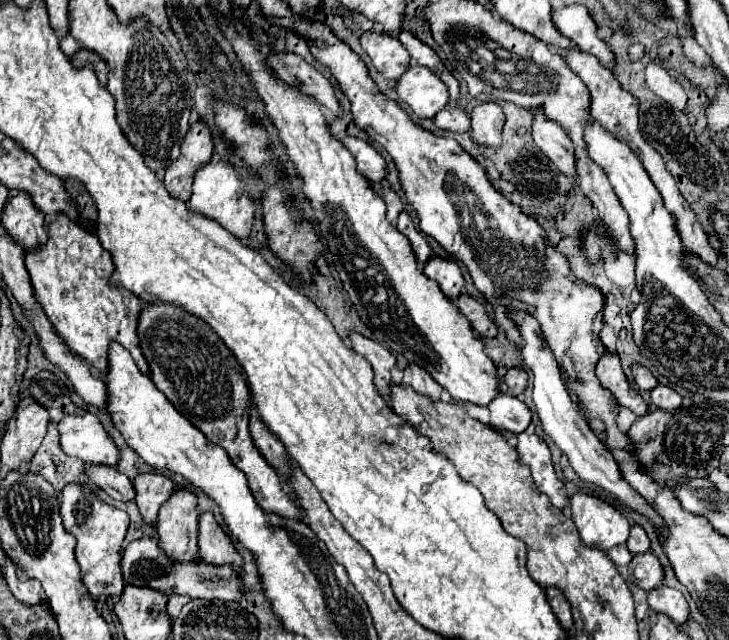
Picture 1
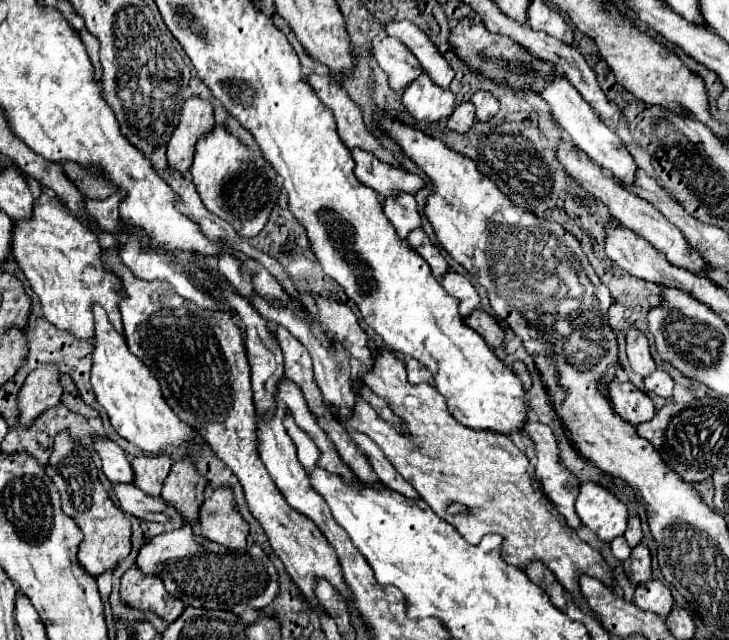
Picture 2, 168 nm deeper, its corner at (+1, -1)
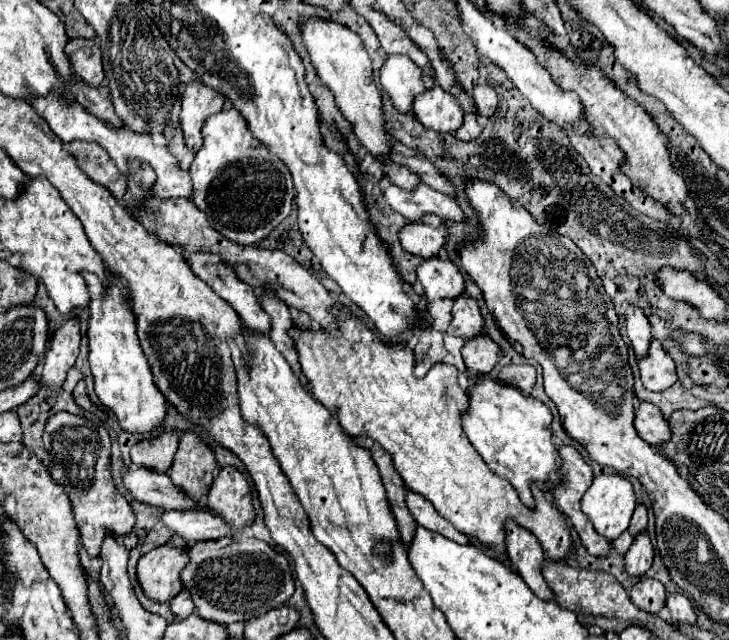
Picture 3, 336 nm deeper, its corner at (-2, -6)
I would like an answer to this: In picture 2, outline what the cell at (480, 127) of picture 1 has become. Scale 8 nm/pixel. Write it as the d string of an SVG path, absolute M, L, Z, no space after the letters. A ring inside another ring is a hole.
M484 91L474 93L470 101L476 107L476 119L478 121L484 121L484 123L490 121L498 113L498 109L500 109L500 103L496 101L496 97L490 95L490 93L484 93Z

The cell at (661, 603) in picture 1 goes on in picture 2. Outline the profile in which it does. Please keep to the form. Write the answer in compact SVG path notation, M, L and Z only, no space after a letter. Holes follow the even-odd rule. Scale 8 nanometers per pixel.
M650 579L648 583L642 583L642 585L636 587L634 603L640 609L652 611L660 617L668 617L672 607L674 607L674 599L672 599L670 589L664 583L656 581L656 579Z

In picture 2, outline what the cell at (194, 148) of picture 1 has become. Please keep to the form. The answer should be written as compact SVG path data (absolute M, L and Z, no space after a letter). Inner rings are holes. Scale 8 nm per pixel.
M188 99L184 103L184 111L180 113L178 127L168 141L168 167L186 175L192 167L196 141L200 137L206 137L214 125L216 121L212 105L204 103L202 99Z

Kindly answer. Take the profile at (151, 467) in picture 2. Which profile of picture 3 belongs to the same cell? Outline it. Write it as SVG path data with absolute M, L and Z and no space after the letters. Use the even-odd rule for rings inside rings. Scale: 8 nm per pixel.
M165 430L157 436L149 436L133 444L131 460L141 468L149 468L155 472L167 472L173 464L177 444L179 444L179 432Z

